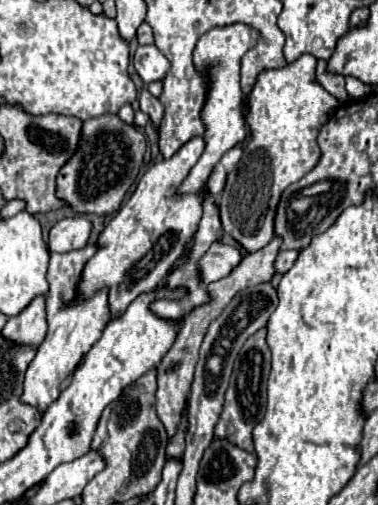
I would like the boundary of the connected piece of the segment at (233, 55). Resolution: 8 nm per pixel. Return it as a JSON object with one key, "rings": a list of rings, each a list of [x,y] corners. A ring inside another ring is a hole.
{"rings":[[[230,24],[224,28],[212,28],[206,32],[194,50],[194,64],[198,70],[208,66],[208,76],[210,76],[210,88],[208,88],[208,98],[202,108],[202,120],[206,124],[206,150],[200,156],[200,160],[194,164],[190,170],[188,178],[182,182],[178,192],[202,192],[204,184],[212,172],[212,168],[218,164],[218,160],[234,148],[238,142],[242,142],[248,134],[244,116],[242,116],[242,100],[244,92],[240,88],[240,58],[256,46],[258,32],[252,30],[246,24]]]}

